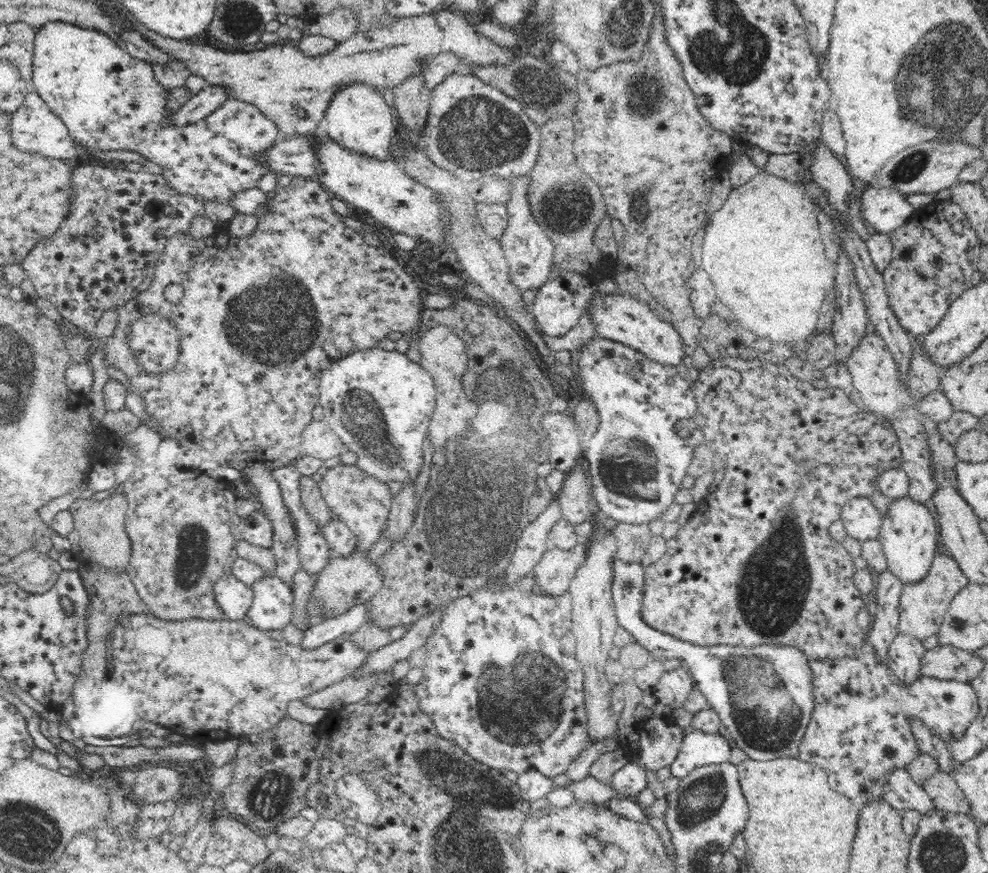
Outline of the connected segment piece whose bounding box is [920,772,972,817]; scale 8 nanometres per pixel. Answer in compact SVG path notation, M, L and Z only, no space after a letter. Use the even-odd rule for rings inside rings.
M936 772L920 784L932 797L936 809L963 812L972 817L971 806L952 774Z

